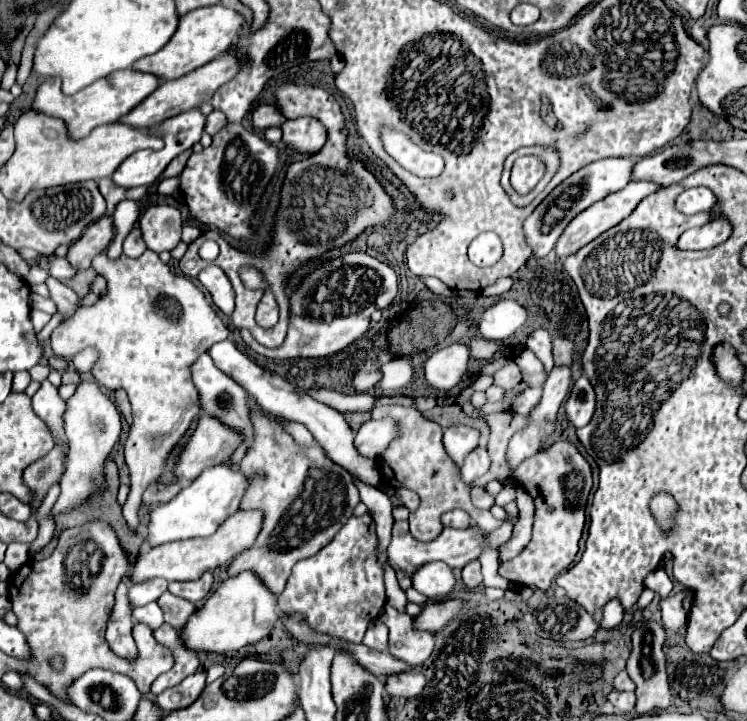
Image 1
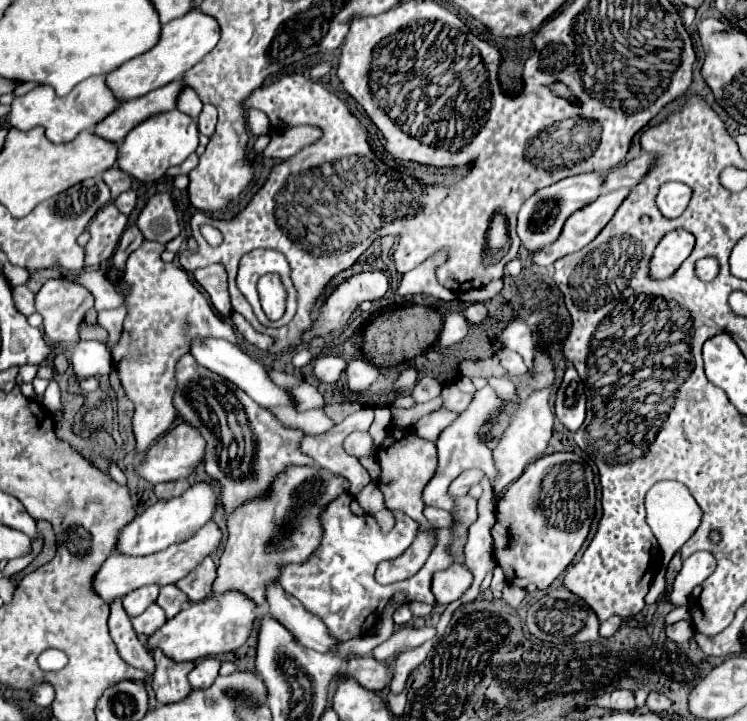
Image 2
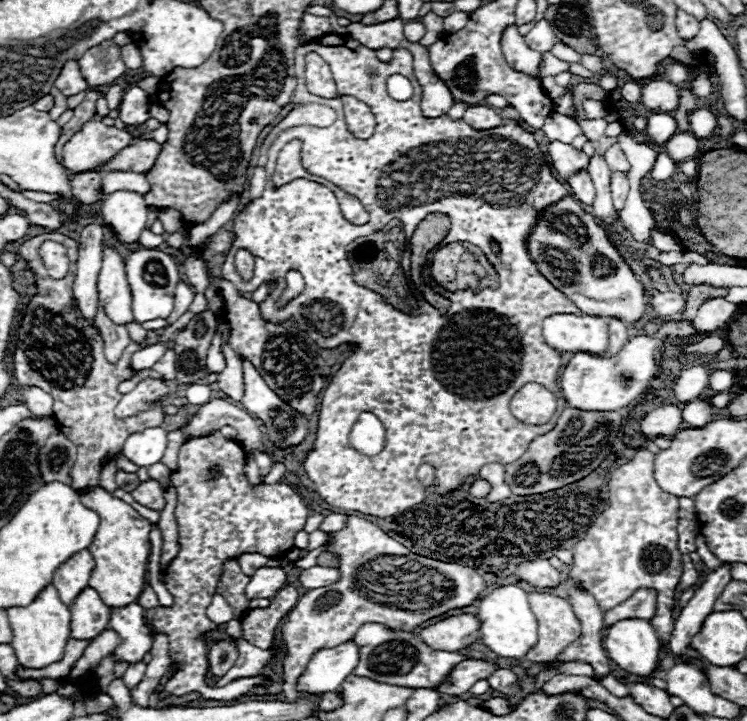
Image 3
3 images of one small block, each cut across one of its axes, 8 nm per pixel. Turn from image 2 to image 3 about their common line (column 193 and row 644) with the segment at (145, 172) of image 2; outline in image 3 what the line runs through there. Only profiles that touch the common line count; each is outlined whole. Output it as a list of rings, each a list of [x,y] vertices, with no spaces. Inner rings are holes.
[[[128,604],[126,608],[112,608],[110,628],[120,634],[122,644],[112,650],[116,662],[136,664],[152,648],[152,636],[144,624],[144,608],[140,604]]]

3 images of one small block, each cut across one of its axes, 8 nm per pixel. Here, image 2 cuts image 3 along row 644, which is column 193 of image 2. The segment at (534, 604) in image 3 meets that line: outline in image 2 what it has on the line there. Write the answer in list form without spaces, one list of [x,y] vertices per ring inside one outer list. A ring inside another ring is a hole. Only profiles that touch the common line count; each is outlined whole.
[[[208,522],[192,538],[172,544],[172,548],[166,548],[164,552],[156,552],[152,556],[116,556],[116,554],[112,554],[94,574],[92,590],[106,604],[112,604],[116,598],[124,598],[132,590],[148,586],[148,584],[156,584],[156,586],[174,584],[178,580],[182,580],[184,576],[188,576],[188,572],[192,572],[192,568],[196,568],[196,564],[200,564],[200,560],[204,560],[204,556],[210,556],[220,544],[222,544],[220,528],[214,522]]]

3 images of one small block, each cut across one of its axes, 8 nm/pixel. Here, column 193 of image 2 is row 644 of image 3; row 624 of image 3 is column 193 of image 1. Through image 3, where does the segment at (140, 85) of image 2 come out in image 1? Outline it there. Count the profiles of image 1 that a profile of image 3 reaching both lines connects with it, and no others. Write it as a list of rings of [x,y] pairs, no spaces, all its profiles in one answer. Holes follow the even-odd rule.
[[[222,4],[192,10],[184,16],[180,16],[178,30],[174,32],[172,40],[160,52],[140,58],[132,68],[154,74],[156,78],[160,78],[160,82],[180,78],[180,76],[208,64],[210,60],[218,58],[220,54],[224,54],[236,42],[236,36],[240,34],[240,24],[242,22],[236,16],[236,12],[232,12],[230,8],[224,8]]]

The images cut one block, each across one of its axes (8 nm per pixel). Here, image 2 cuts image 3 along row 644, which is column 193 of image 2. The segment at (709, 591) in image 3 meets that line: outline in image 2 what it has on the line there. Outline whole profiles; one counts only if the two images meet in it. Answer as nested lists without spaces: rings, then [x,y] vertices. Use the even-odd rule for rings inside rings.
[[[202,658],[196,664],[196,668],[190,672],[188,680],[190,680],[194,690],[198,690],[198,688],[204,690],[204,688],[212,686],[212,682],[218,676],[218,670],[220,670],[220,660],[218,658]]]

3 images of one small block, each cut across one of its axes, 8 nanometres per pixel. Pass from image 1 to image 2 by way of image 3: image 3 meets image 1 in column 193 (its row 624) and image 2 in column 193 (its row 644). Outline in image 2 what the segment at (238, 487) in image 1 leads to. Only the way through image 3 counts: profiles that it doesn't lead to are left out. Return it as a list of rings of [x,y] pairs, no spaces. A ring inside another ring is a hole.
[[[198,482],[190,486],[180,498],[158,500],[156,504],[148,506],[140,516],[136,516],[132,522],[128,522],[120,530],[118,542],[116,542],[116,554],[148,556],[168,548],[170,544],[188,540],[188,536],[196,534],[196,530],[202,528],[212,518],[216,502],[218,502],[218,490],[206,482]]]

